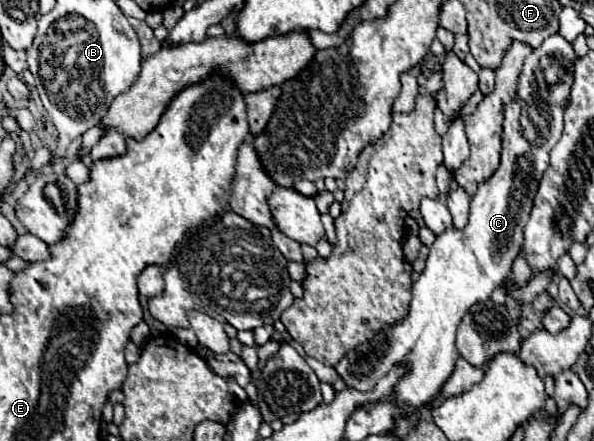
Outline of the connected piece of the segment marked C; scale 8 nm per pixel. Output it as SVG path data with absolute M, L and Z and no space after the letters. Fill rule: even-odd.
M557 35L549 37L549 41L527 57L525 69L519 77L517 99L505 107L501 165L485 183L479 185L477 193L473 195L467 225L463 229L443 231L429 247L425 271L411 287L413 297L407 315L401 321L387 325L371 341L347 351L345 357L335 365L339 377L349 389L371 391L375 389L377 381L395 365L403 365L409 371L399 377L391 395L383 401L399 401L405 413L409 407L423 411L455 371L455 361L459 357L455 347L455 329L465 311L477 301L487 301L493 289L499 287L509 275L511 263L523 245L523 229L533 207L531 197L535 197L541 175L549 165L549 151L557 145L563 133L563 105L549 101L549 95L539 97L537 91L535 71L539 69L543 57L567 57L567 61L575 61L571 45ZM537 103L541 103L539 107L543 113L539 117L527 117L527 109L537 109ZM521 157L531 163L529 173L521 167Z

